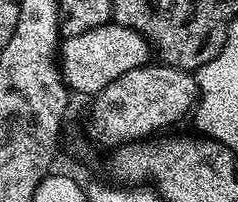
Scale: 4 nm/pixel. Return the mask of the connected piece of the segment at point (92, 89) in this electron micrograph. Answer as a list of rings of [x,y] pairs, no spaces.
[[[109,24],[93,27],[85,35],[73,35],[61,45],[61,72],[68,90],[76,94],[96,95],[127,71],[139,68],[152,60],[153,49],[146,36],[124,25]]]

